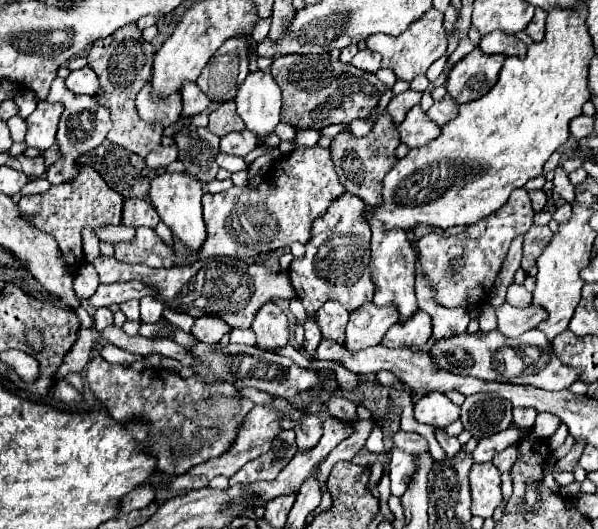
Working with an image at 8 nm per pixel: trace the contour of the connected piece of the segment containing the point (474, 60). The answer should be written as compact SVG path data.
M475 48L463 60L459 60L447 76L447 92L457 102L471 102L481 98L487 90L491 90L497 82L497 74L503 66L503 54L483 54Z

